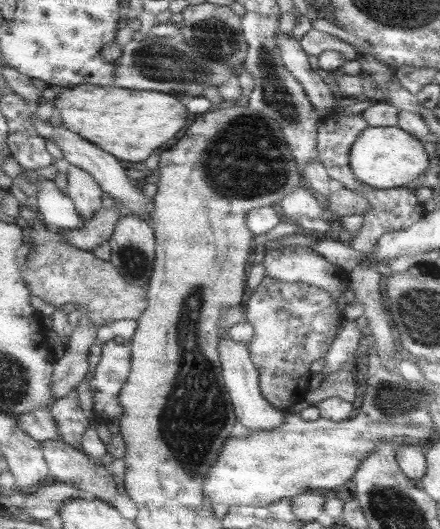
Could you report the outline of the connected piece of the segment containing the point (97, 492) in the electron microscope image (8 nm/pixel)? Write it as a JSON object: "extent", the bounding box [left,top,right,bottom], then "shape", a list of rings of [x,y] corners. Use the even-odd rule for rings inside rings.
{"extent":[40,440,116,504],"shape":[[[58,440],[40,442],[40,449],[42,449],[41,453],[47,466],[48,479],[56,483],[70,482],[69,484],[78,488],[85,498],[100,499],[110,504],[112,497],[116,495],[116,486],[107,466],[91,461],[79,448],[75,449],[66,443],[58,442]]]}

